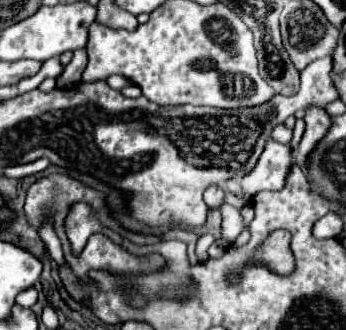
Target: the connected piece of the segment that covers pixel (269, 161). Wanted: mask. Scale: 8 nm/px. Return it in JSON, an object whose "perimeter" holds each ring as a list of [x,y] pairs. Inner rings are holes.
{"perimeter":[[[268,139],[258,165],[242,179],[242,189],[250,195],[256,195],[258,191],[280,191],[286,185],[286,177],[292,165],[294,161],[290,145]]]}

